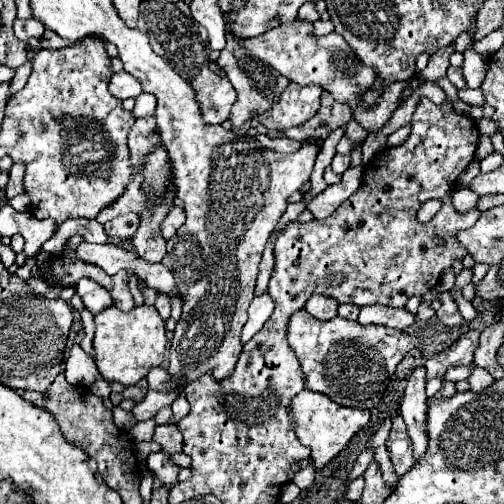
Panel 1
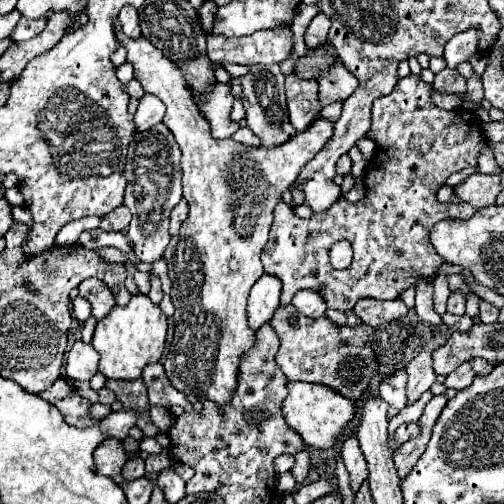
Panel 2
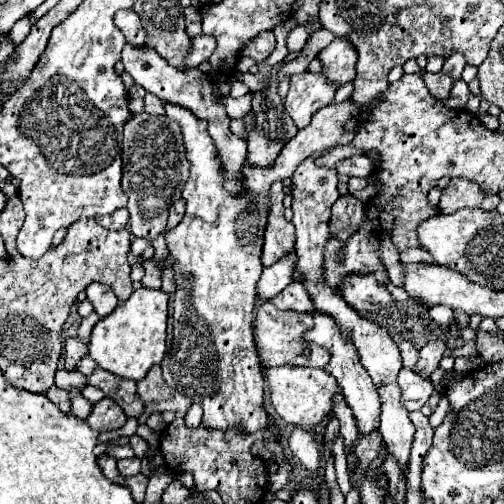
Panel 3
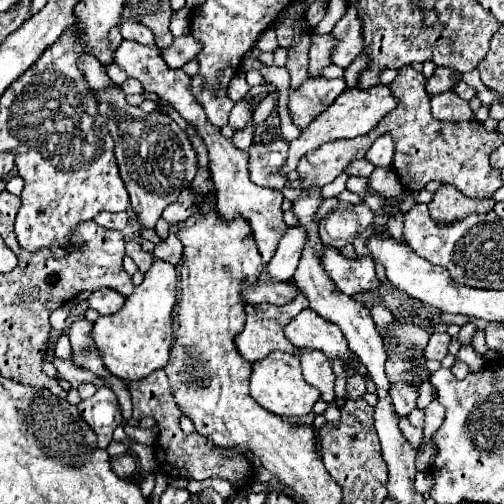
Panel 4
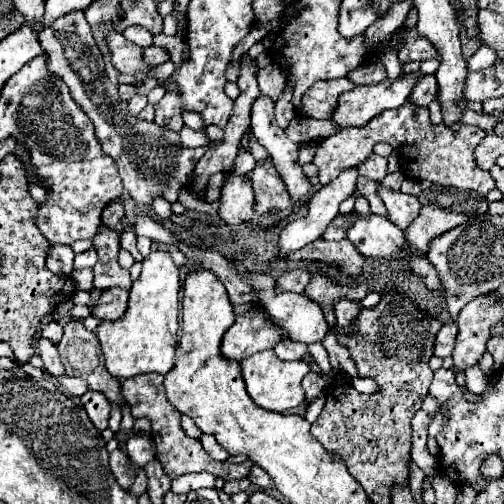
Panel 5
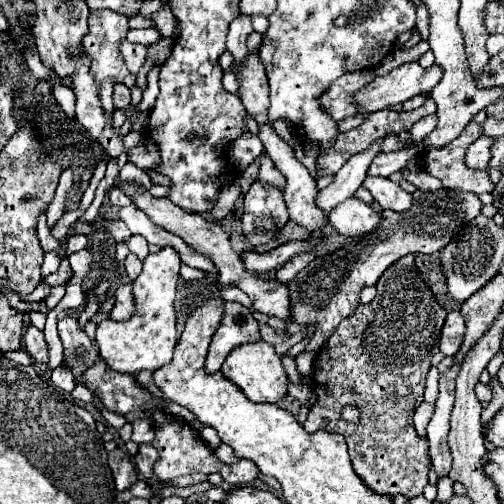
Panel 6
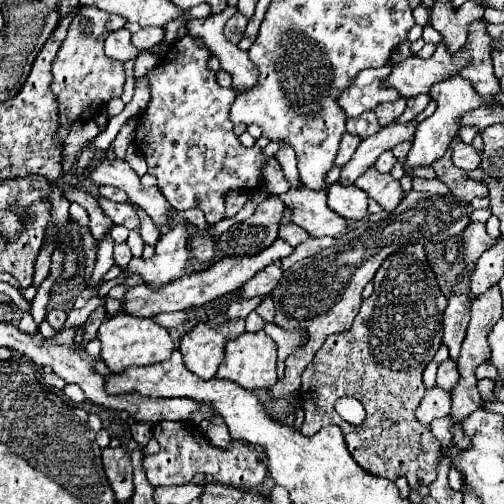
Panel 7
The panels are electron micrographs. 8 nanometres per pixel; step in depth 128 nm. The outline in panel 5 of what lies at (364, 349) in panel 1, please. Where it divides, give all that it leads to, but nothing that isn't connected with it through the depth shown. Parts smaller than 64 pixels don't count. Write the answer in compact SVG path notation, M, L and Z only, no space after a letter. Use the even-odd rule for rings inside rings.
M290 270L290 272L284 272L276 282L280 286L280 292L304 294L308 280L310 280L310 274L306 270ZM260 304L236 306L234 314L236 322L222 340L224 358L244 360L244 356L274 348L282 340L276 324L268 316L268 312L264 314L264 308L260 308Z

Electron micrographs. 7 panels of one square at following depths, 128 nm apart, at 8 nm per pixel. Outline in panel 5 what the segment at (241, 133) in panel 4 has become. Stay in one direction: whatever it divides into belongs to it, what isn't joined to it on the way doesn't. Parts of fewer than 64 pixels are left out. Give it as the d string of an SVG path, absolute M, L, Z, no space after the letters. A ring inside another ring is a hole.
M238 146L238 156L236 156L236 172L240 174L248 174L248 172L252 172L254 170L254 166L256 166L256 160L254 160L254 156L250 156L248 154L248 150L244 150L244 146Z

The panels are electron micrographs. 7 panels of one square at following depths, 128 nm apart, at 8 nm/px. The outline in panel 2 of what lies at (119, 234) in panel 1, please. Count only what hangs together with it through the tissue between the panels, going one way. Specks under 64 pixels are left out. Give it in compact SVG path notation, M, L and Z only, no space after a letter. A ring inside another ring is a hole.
M120 206L120 208L116 208L116 212L110 212L108 216L102 218L100 228L106 232L126 232L130 218L132 218L130 210L126 206Z

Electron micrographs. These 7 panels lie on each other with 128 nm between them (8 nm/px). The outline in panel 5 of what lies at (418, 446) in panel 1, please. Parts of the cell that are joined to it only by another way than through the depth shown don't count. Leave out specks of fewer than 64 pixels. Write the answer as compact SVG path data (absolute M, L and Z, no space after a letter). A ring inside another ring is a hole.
M444 324L440 328L440 332L436 334L436 342L434 342L434 356L446 358L452 356L454 350L454 342L456 342L456 334L458 334L458 326L456 324Z

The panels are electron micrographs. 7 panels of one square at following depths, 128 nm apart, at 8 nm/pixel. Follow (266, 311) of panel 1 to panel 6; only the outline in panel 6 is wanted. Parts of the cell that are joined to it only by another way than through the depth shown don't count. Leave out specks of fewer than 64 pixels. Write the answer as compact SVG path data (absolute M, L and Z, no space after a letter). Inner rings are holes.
M382 140L374 142L372 148L368 148L368 150L360 152L360 154L352 156L352 158L340 168L340 172L334 176L332 184L318 192L318 196L316 196L316 206L322 208L326 216L328 216L328 212L330 212L332 208L336 208L336 204L344 202L344 200L350 198L350 196L354 196L354 192L362 186L362 182L364 182L364 178L366 178L366 172L368 172L368 166L370 166L372 158L378 154L380 144L382 144Z

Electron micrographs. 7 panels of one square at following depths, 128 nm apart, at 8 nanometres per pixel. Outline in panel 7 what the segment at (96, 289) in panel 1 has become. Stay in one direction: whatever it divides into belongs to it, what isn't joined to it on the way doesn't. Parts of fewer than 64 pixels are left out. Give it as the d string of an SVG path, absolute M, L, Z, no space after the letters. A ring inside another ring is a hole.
M278 238L270 248L266 248L264 252L258 252L256 256L224 256L222 260L212 264L212 268L202 270L202 272L186 272L184 276L166 284L160 290L150 290L144 284L130 286L128 292L122 298L122 312L130 314L130 316L150 318L150 316L156 316L156 314L162 314L162 312L178 312L178 310L186 310L190 306L208 304L212 300L218 300L224 294L230 294L230 292L238 290L242 284L246 284L246 280L256 276L260 270L264 270L272 262L286 258L292 250L294 248L288 242Z

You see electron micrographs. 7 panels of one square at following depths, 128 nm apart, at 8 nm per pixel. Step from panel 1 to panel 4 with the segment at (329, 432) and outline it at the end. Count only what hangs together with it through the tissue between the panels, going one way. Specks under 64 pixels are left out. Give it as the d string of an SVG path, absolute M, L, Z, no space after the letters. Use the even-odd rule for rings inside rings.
M272 352L268 358L252 364L250 392L252 392L252 398L262 408L266 408L268 412L282 416L282 418L306 416L312 412L314 404L320 400L320 392L316 392L316 388L312 388L312 384L308 384L304 380L298 356L284 354L284 352Z

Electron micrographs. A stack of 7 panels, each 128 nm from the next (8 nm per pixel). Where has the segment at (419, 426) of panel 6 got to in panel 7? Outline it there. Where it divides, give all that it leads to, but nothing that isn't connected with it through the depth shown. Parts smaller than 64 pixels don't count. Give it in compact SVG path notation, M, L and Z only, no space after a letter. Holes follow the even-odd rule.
M438 386L432 390L426 390L420 406L416 408L416 420L424 426L430 426L432 420L448 414L450 414L450 392Z

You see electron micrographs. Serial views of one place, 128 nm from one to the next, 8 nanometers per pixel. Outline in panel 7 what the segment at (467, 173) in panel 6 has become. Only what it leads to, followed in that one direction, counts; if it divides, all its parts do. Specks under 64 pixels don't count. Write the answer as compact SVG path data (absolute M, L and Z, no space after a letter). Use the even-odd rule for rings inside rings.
M444 154L440 160L432 164L436 176L450 188L456 198L470 202L476 196L488 196L488 188L482 182L469 178L464 170L456 167L450 154Z

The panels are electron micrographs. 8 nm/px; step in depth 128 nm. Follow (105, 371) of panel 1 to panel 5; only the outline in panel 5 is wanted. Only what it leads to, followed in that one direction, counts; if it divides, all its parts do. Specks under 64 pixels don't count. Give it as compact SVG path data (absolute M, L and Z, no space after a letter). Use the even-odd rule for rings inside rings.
M150 252L142 262L142 274L132 284L128 308L116 322L100 322L96 336L106 356L108 372L118 378L130 378L148 372L166 374L174 364L178 332L178 266L168 252Z

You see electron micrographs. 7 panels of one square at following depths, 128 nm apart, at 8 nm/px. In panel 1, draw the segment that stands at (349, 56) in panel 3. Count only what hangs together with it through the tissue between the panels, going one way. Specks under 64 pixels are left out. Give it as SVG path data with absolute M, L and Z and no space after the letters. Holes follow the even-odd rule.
M324 92L322 106L316 112L316 116L306 120L300 126L288 128L284 132L284 136L292 138L292 140L308 140L308 138L324 140L332 130L344 128L350 120L352 120L352 108L348 108L348 104L340 104L328 92Z

